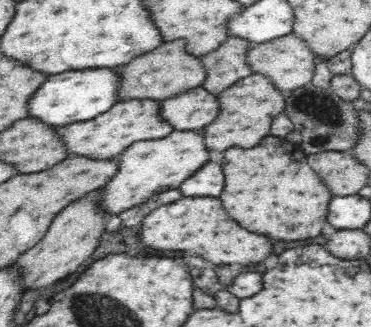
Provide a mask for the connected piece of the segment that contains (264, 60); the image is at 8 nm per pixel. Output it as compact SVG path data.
M293 33L265 43L253 43L247 52L247 63L253 72L267 76L275 86L288 93L312 82L318 59L320 57L311 51L307 42Z

